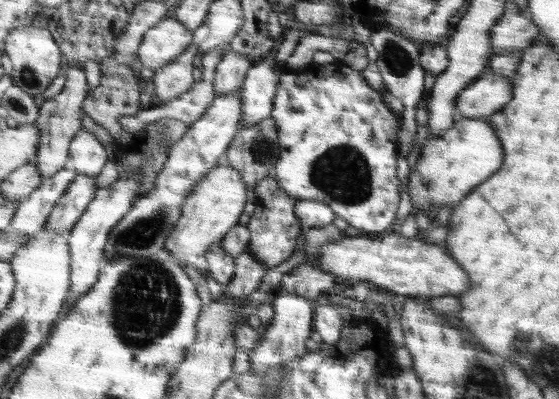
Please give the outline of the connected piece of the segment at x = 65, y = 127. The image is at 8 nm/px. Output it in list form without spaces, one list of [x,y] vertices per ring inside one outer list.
[[[71,63],[65,69],[66,80],[63,89],[59,94],[47,99],[40,106],[36,125],[40,128],[39,148],[35,157],[41,181],[49,179],[57,172],[64,169],[69,161],[69,148],[73,138],[84,126],[84,112],[82,104],[89,92],[90,86],[85,77],[84,68],[77,63]]]

